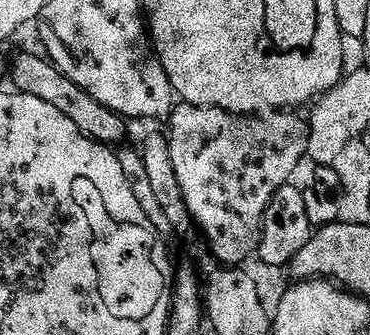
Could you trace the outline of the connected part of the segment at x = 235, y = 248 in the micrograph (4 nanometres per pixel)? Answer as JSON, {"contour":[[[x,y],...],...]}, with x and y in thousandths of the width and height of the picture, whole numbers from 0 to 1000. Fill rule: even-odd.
{"contour":[[[492,304],[470,316],[462,352],[454,358],[451,412],[462,433],[462,481],[473,481],[473,516],[484,525],[484,564],[495,564],[495,588],[505,600],[505,624],[519,642],[524,669],[549,699],[565,710],[565,737],[576,746],[576,761],[597,791],[651,791],[673,758],[692,752],[705,731],[705,663],[716,654],[716,630],[727,621],[727,603],[743,588],[751,564],[773,555],[781,534],[803,510],[803,496],[822,478],[835,457],[835,370],[822,352],[811,355],[811,340],[784,337],[778,328],[751,331],[746,337],[716,337],[703,349],[676,349],[668,343],[627,343],[619,331],[605,331],[589,319],[541,319]]]}

